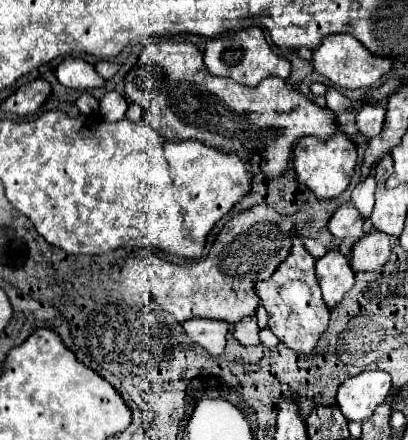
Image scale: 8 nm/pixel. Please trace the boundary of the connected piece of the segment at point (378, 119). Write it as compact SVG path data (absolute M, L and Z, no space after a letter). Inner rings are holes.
M362 105L356 113L356 125L362 135L376 137L382 131L386 109L382 105Z

